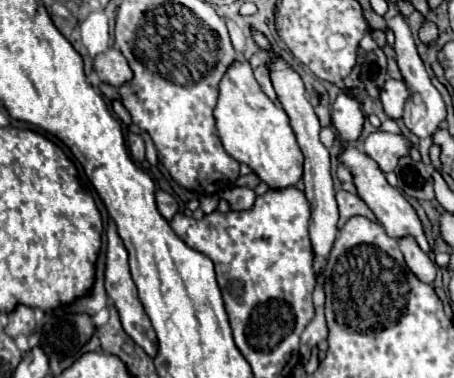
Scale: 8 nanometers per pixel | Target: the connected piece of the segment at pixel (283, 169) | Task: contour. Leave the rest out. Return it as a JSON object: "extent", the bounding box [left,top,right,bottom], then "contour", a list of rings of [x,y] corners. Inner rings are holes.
{"extent":[214,60,302,188],"contour":[[[234,60],[218,86],[218,104],[214,108],[216,130],[226,152],[238,162],[248,164],[260,180],[272,188],[294,186],[302,178],[302,150],[290,128],[288,114],[260,90],[248,60]]]}

